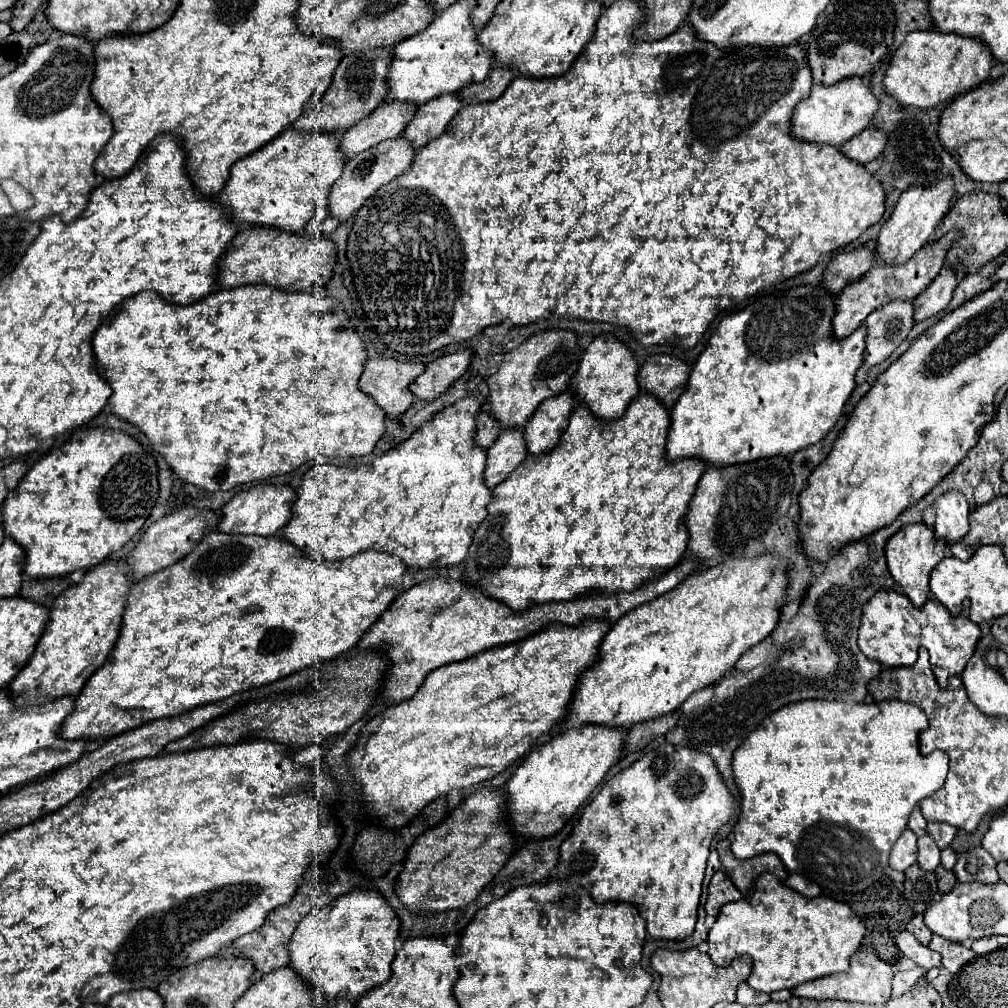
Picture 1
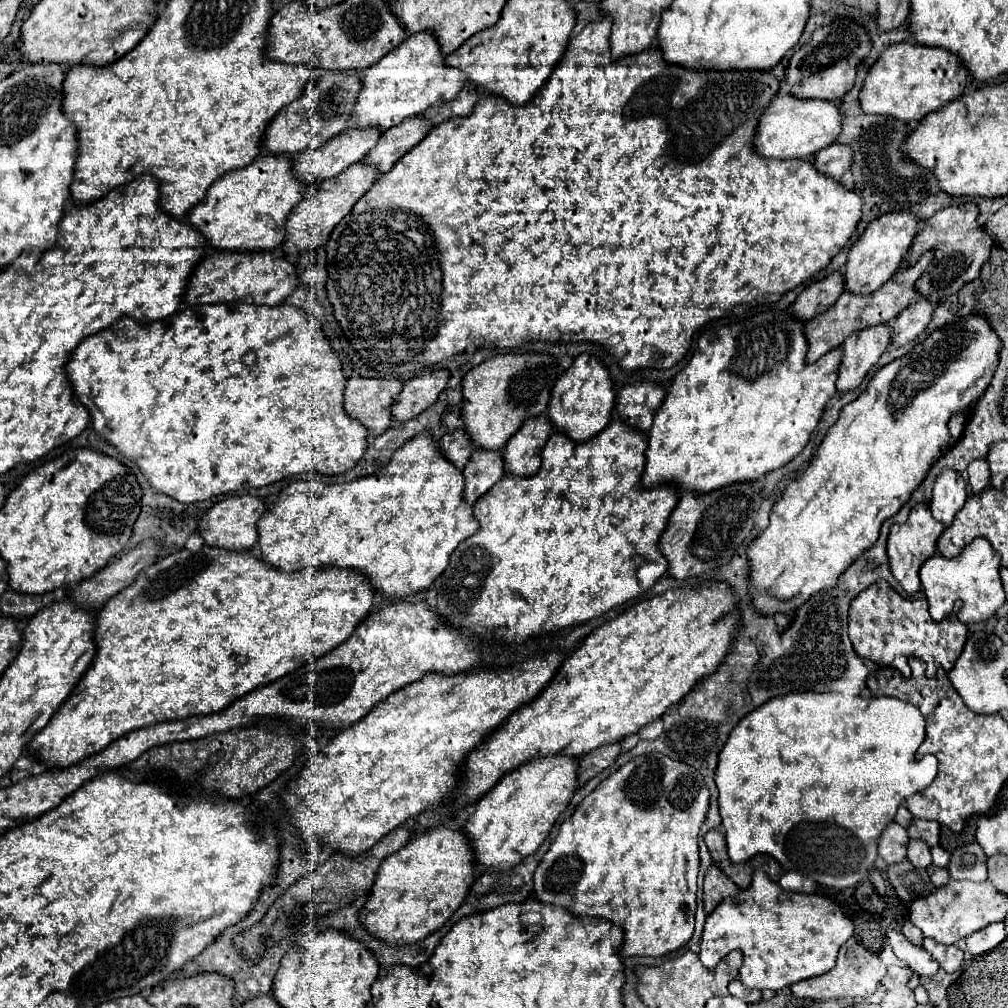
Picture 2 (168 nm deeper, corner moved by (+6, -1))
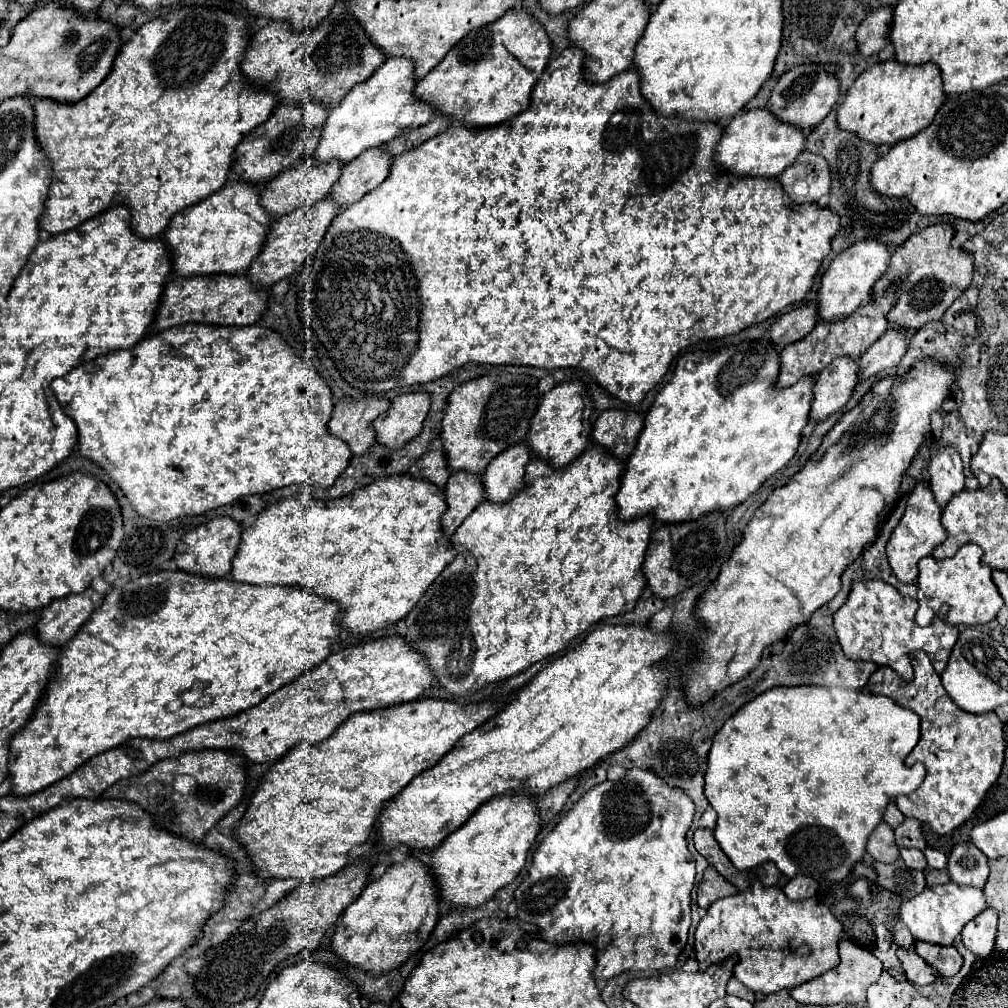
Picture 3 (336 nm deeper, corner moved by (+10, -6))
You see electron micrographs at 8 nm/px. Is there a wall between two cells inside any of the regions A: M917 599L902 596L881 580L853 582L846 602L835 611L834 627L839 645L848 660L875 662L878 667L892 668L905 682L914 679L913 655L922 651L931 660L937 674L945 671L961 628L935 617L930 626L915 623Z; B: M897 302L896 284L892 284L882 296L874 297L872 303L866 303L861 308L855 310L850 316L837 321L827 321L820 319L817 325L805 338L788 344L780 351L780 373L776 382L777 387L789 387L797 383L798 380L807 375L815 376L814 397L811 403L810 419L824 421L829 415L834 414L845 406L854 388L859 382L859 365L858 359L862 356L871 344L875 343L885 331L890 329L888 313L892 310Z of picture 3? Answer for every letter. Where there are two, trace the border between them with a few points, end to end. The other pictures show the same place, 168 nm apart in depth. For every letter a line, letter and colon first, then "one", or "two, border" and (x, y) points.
A: one
B: two, border (857, 359), (851, 355), (839, 355), (814, 375)

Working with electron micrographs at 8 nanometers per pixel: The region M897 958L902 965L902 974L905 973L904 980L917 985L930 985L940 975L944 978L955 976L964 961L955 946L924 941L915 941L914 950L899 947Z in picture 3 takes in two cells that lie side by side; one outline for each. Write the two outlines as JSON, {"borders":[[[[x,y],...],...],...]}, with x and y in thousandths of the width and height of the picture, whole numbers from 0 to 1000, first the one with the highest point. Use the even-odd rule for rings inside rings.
{"borders":[[[[908,934],[907,943],[937,970],[950,966],[956,953],[953,945],[945,938],[932,938],[922,935]]],[[[892,939],[890,941],[890,950],[892,950],[891,952],[895,957],[895,966],[898,965],[897,972],[904,976],[923,977],[933,968],[930,962],[920,956],[907,942]]]]}

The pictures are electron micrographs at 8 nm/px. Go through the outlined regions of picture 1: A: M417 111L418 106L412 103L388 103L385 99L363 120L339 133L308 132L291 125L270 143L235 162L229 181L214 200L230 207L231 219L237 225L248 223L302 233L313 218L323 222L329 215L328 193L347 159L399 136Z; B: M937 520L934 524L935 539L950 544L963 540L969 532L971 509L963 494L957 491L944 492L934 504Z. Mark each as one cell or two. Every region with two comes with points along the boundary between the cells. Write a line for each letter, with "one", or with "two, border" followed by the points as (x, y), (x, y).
A: two, border (344, 131), (339, 141), (339, 149), (347, 158)
B: one

